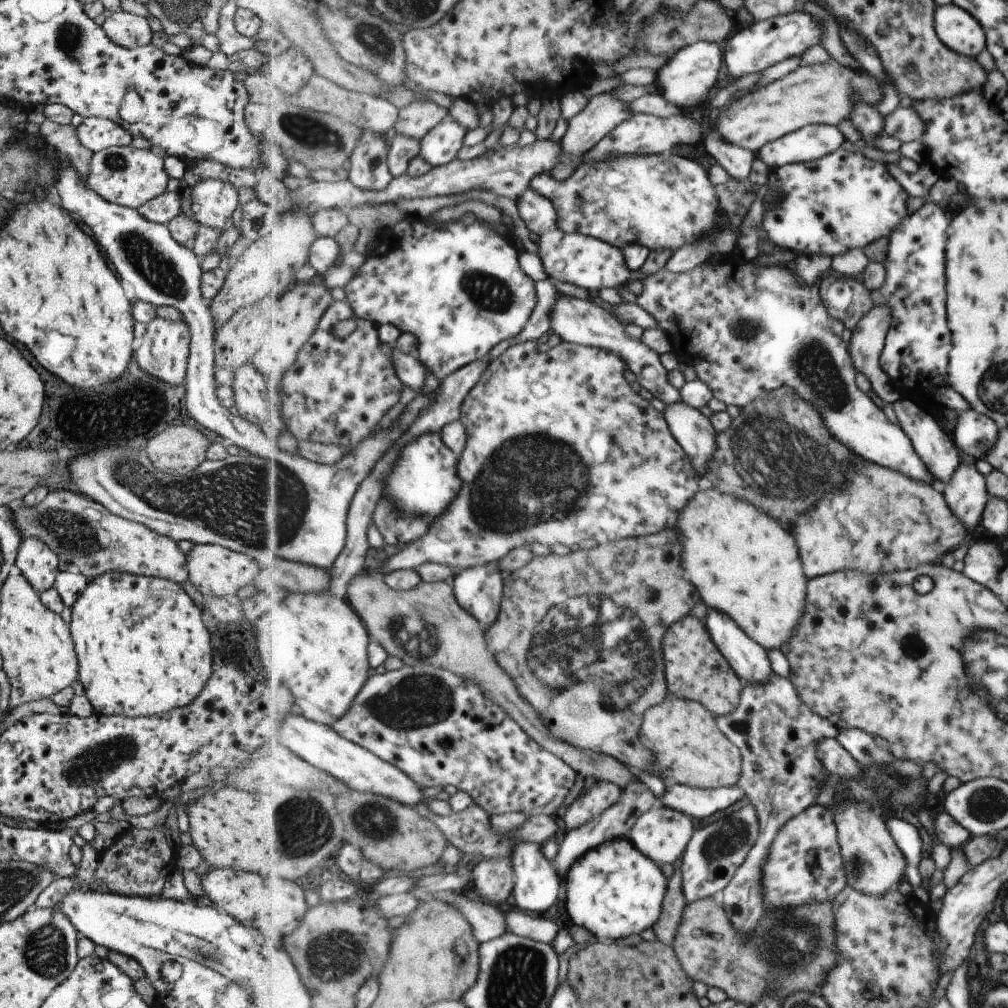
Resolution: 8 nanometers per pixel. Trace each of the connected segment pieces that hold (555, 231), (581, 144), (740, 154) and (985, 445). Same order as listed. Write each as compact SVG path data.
M555 226L542 234L536 244L549 278L569 282L589 291L618 289L634 274L626 261L626 255L618 246L591 235L566 233Z
M608 93L591 98L585 108L569 121L566 134L561 140L562 153L559 162L553 167L551 176L559 182L569 180L576 172L578 163L584 160L584 155L597 146L614 128L629 119L632 114L633 112L626 102L617 100L617 98L609 96Z
M715 126L704 136L703 146L717 164L723 166L732 177L740 181L749 178L753 162L758 157L752 150L728 143Z
M973 409L958 412L953 443L957 450L973 456L974 460L984 458L987 449L997 442L998 429L991 417L979 414Z

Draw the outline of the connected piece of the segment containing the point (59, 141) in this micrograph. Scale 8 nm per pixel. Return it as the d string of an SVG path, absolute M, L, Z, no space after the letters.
M44 121L39 126L38 134L45 145L53 148L57 155L67 157L67 160L77 169L80 177L83 180L86 179L92 152L80 145L75 127Z

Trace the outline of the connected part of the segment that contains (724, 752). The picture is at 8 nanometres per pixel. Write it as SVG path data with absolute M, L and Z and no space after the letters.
M675 697L653 706L644 714L639 737L654 752L663 781L718 789L737 785L742 776L742 751L722 733L717 717L699 701Z

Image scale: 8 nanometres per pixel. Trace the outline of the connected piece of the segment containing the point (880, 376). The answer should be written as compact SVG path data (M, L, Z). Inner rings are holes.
M879 305L866 314L857 325L855 330L851 331L851 338L848 342L851 358L854 360L854 367L865 374L870 382L874 392L886 403L899 401L902 398L901 392L891 384L890 376L881 368L880 358L886 345L886 338L892 321L892 312L890 306Z

